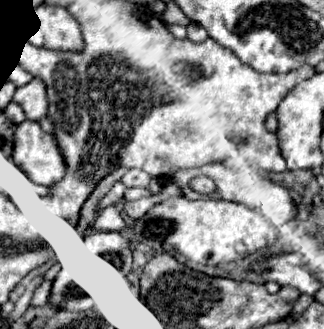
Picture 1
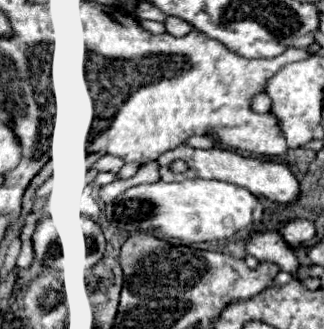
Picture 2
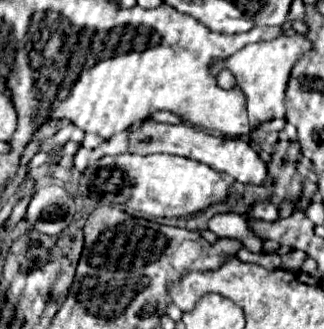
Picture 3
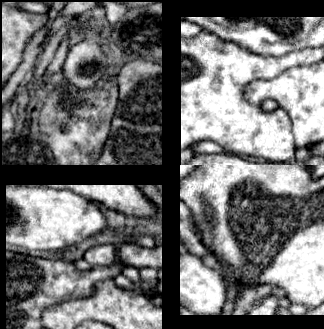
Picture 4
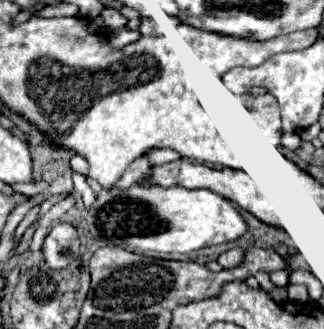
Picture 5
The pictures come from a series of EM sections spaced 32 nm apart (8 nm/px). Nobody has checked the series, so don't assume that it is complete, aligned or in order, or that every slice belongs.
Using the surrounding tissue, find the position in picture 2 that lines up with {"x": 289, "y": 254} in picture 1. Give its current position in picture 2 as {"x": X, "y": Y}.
{"x": 269, "y": 229}

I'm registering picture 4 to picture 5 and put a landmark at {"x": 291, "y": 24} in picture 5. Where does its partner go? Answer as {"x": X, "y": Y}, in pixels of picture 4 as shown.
{"x": 304, "y": 39}

